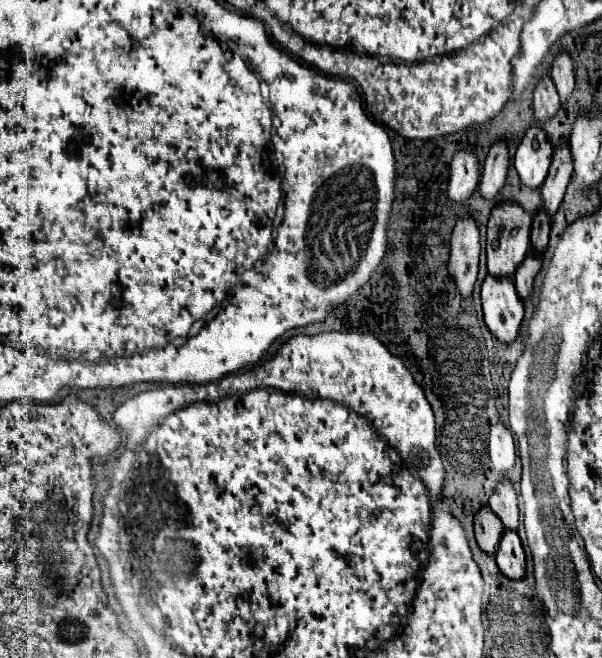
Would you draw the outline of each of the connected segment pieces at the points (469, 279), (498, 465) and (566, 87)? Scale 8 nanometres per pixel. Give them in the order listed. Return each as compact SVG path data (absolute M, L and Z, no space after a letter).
M459 217L451 235L449 275L453 277L461 297L473 293L479 265L479 231L471 217Z
M497 423L497 425L491 427L491 435L489 435L489 455L491 455L493 469L501 477L505 477L515 467L517 453L515 453L513 435L501 423Z
M567 53L557 55L555 63L553 63L553 71L551 71L551 79L557 87L557 93L561 97L561 103L567 103L567 99L571 97L573 89L575 89L575 75L573 75L573 63L571 57Z

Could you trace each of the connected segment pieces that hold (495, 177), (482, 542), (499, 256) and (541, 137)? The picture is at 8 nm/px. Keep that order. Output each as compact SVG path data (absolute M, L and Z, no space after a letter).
M497 141L485 159L485 167L479 183L479 191L483 199L493 199L501 191L501 187L505 185L507 167L509 167L507 145L503 141Z
M481 507L479 513L475 515L475 537L477 537L477 545L481 547L483 553L495 555L503 531L505 531L505 527L503 527L501 519L497 519L497 515L493 515L493 511L489 507Z
M503 203L493 209L487 225L487 267L491 277L513 277L517 267L529 253L531 215L525 213L517 203Z
M531 127L521 139L521 145L515 153L515 169L519 173L521 185L529 189L539 189L547 177L551 155L553 147L545 131L539 127Z

